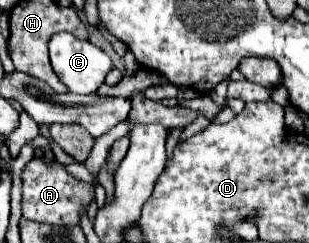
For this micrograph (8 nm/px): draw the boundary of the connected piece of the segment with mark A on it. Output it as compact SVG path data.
M44 157L32 159L22 169L22 215L32 221L50 223L50 225L80 225L80 215L90 207L94 199L94 187L70 175L66 165L58 161L44 161Z

